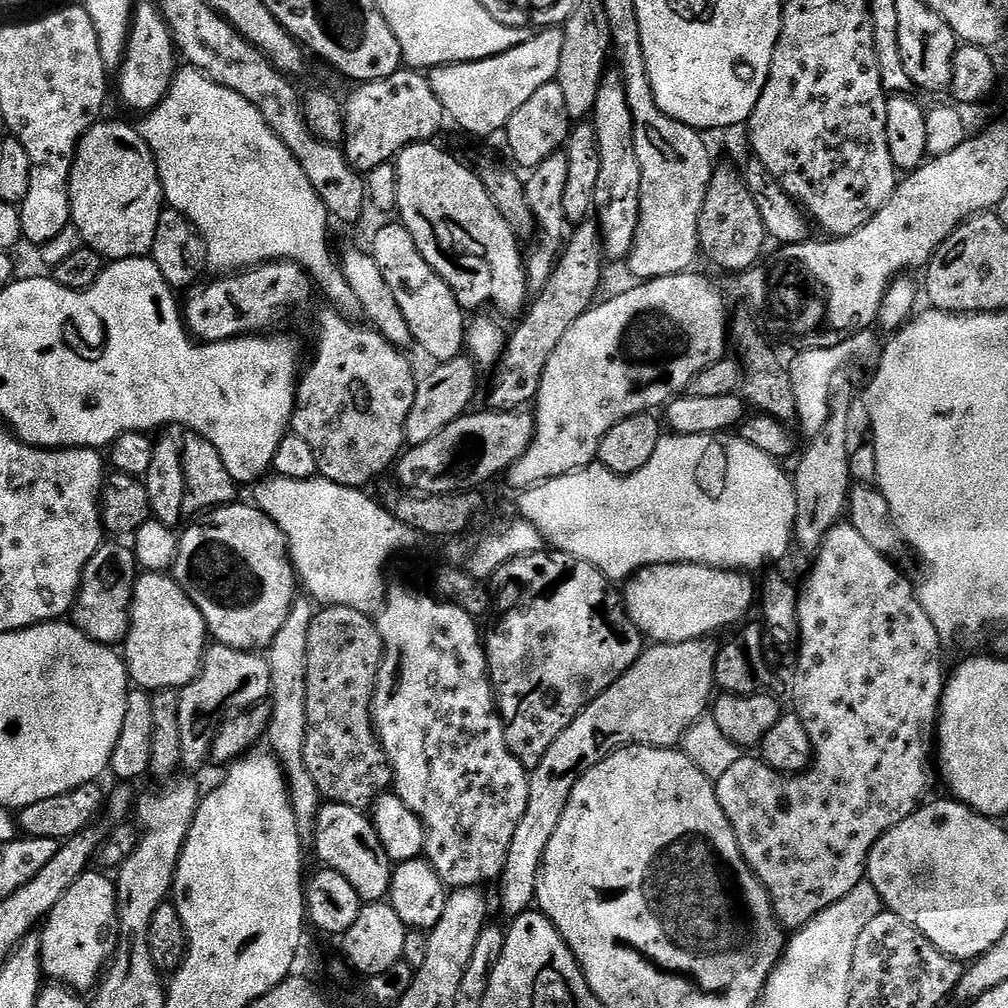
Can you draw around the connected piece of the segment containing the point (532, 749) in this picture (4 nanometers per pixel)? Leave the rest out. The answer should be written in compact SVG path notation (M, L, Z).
M543 550L529 556L514 557L493 573L490 588L494 593L495 607L497 604L498 607L505 608L505 612L501 614L500 621L483 637L484 653L488 656L488 677L492 680L496 711L500 713L500 720L504 723L506 746L510 750L510 754L514 754L514 758L518 758L518 762L522 762L524 768L531 770L538 766L538 762L542 762L542 754L546 754L546 750L550 750L550 746L554 746L554 738L558 738L558 734L562 734L562 730L566 730L566 726L570 726L570 722L574 722L577 714L591 700L602 695L615 680L622 678L622 674L626 674L626 670L630 670L630 666L634 666L634 662L646 647L646 640L632 625L632 620L624 611L621 593L617 589L616 592L612 589L615 588L613 581L609 580L607 576L603 576L594 566L590 566L590 562L582 562L565 552Z

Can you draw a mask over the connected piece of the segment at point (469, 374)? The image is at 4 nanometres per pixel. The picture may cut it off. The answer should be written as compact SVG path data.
M467 355L455 356L452 360L437 363L433 368L436 369L429 376L421 375L416 381L414 406L410 406L410 414L404 423L404 439L409 445L430 442L434 434L446 430L450 422L465 415L473 407L471 404L476 396L478 368Z

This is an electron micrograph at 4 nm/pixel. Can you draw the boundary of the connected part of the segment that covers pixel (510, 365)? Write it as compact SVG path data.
M589 218L583 224L575 225L559 253L556 266L552 270L552 277L544 288L535 293L530 307L519 319L520 325L513 330L512 337L507 337L504 351L500 354L500 361L496 363L491 373L492 389L488 392L487 404L491 411L512 412L515 408L523 408L535 401L542 382L542 370L546 370L546 362L550 362L550 354L554 354L554 346L562 342L562 334L566 334L566 330L570 330L570 326L574 326L574 322L578 322L578 318L582 318L582 314L586 314L597 299L596 291L599 290L600 279L604 276L604 260L606 261L606 253L604 240L600 237L599 223Z

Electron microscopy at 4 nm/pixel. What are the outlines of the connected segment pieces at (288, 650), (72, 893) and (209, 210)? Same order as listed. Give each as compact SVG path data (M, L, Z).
M293 599L292 609L288 612L288 617L282 622L282 626L276 631L276 636L266 649L266 659L270 666L270 678L272 679L272 690L270 693L270 703L272 705L272 720L268 723L266 733L267 743L272 743L270 747L271 755L280 762L280 767L284 769L284 778L288 782L288 798L292 803L294 818L298 822L301 833L308 834L313 831L316 823L316 815L320 812L322 797L318 786L314 786L314 778L306 770L304 761L304 743L306 742L306 638L310 634L310 622L314 615L314 604L311 599Z
M89 870L62 894L58 906L46 917L40 932L40 964L49 981L59 982L77 993L97 987L118 943L116 931L116 885L103 871Z
M184 66L173 75L163 102L141 120L144 121L138 124L138 131L156 160L167 207L181 212L199 232L207 248L209 269L232 274L273 260L291 260L308 271L319 295L321 292L327 300L325 303L340 317L352 323L363 319L362 305L328 249L330 217L322 198L318 198L314 186L310 186L310 178L306 178L294 154L286 150L282 138L266 126L266 118L242 94L234 94L234 90L214 82L205 72Z

